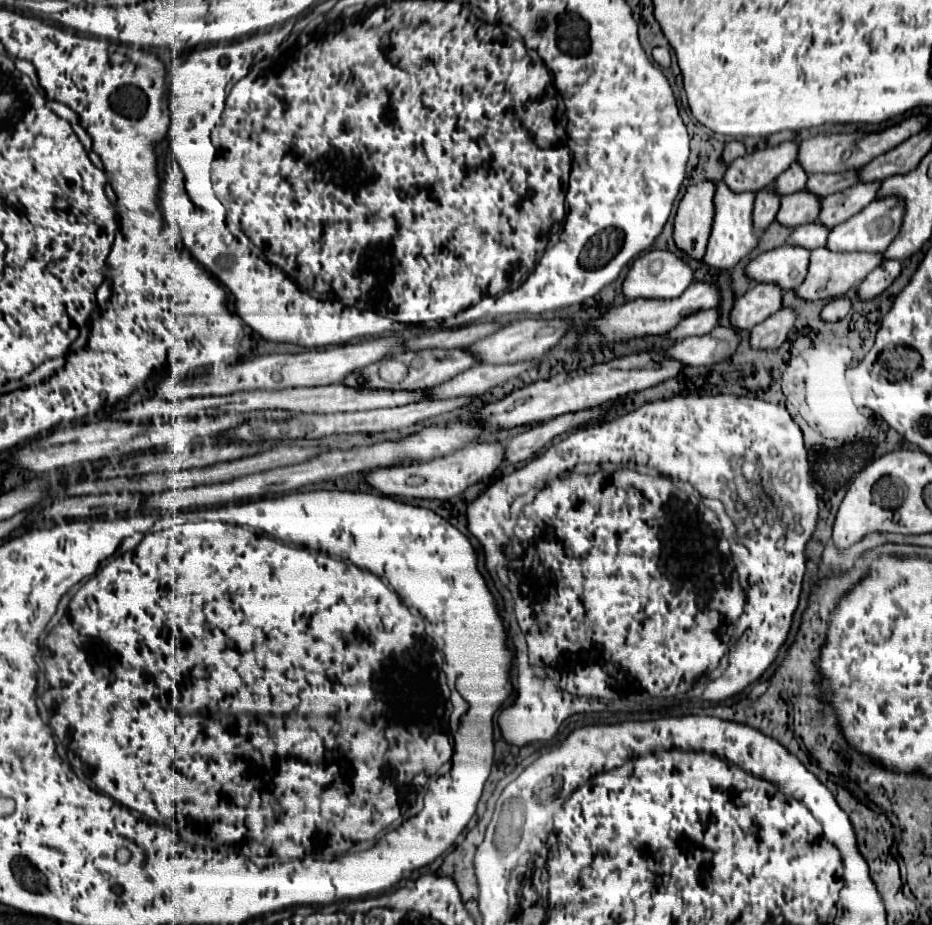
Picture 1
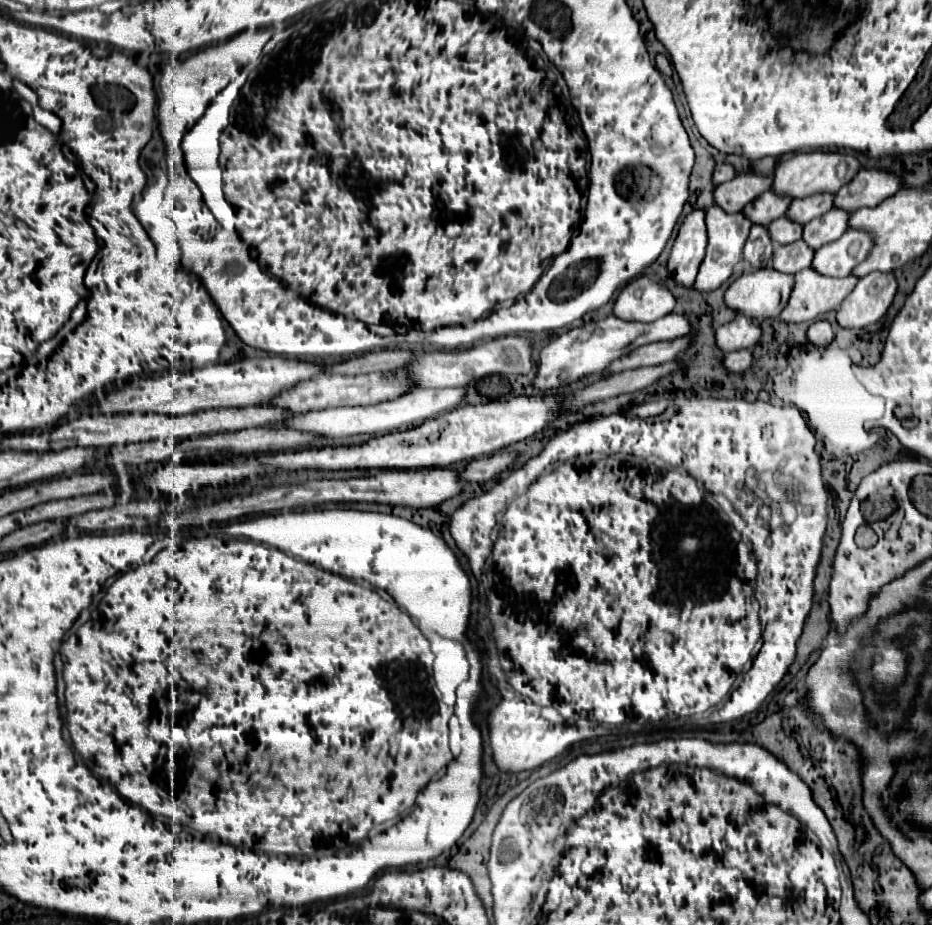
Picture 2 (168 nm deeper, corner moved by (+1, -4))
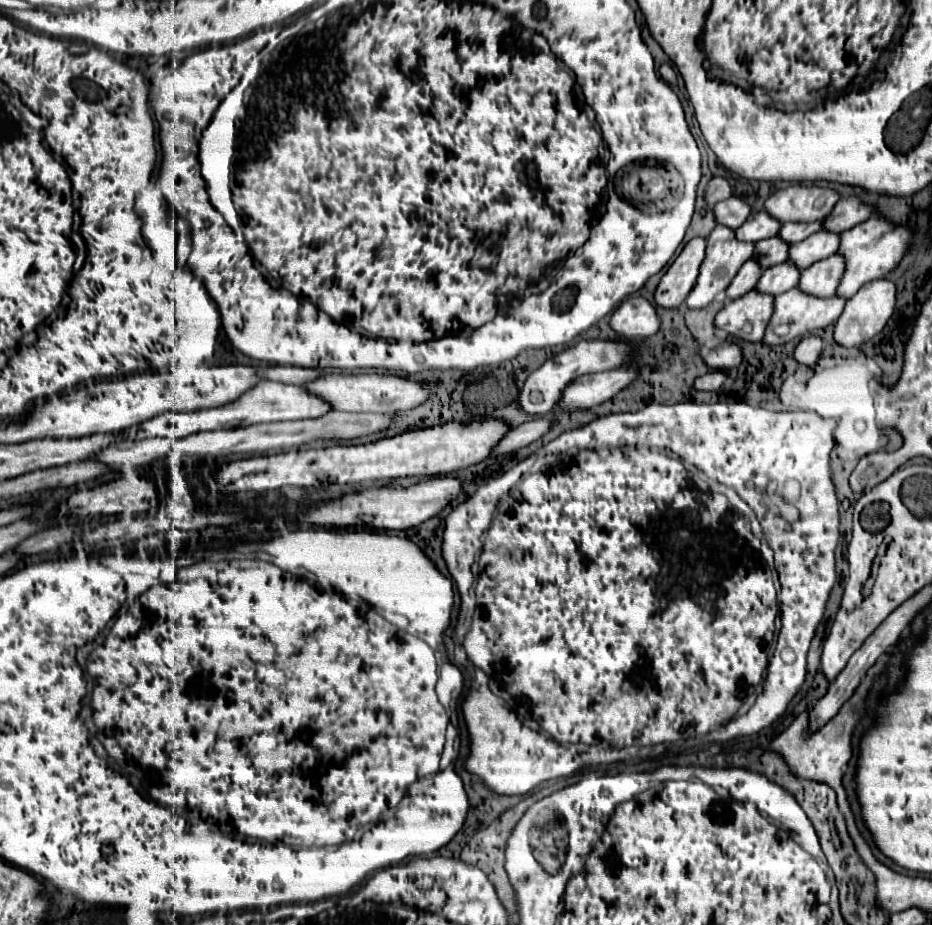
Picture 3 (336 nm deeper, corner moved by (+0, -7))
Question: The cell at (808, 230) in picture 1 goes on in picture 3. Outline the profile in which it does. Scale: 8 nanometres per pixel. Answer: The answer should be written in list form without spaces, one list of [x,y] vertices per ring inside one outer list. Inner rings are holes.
[[[788,259],[770,269],[764,269],[756,289],[762,293],[780,295],[780,293],[788,291],[790,287],[798,287],[798,283],[800,283],[800,269],[794,265],[794,261]]]

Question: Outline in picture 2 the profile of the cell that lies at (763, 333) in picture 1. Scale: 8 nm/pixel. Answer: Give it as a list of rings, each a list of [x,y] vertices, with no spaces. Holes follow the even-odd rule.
[[[739,350],[739,352],[731,352],[723,358],[723,368],[731,374],[739,374],[745,372],[749,366],[753,364],[753,356],[751,350]]]

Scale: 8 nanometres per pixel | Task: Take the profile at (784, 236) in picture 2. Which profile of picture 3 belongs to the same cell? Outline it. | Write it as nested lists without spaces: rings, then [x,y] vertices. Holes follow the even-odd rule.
[[[776,235],[774,239],[758,241],[756,249],[754,249],[754,255],[758,255],[760,265],[766,269],[766,267],[772,267],[776,263],[786,261],[788,259],[788,249],[790,249],[790,245]]]

